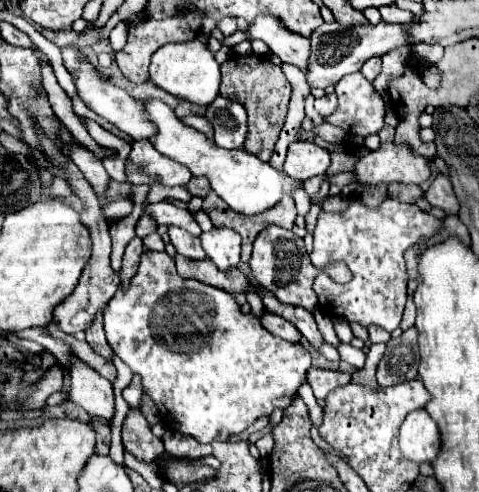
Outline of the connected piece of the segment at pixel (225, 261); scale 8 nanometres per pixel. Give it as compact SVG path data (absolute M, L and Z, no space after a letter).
M214 227L212 231L202 233L200 239L208 259L212 259L218 269L226 271L240 263L240 235L236 231Z

